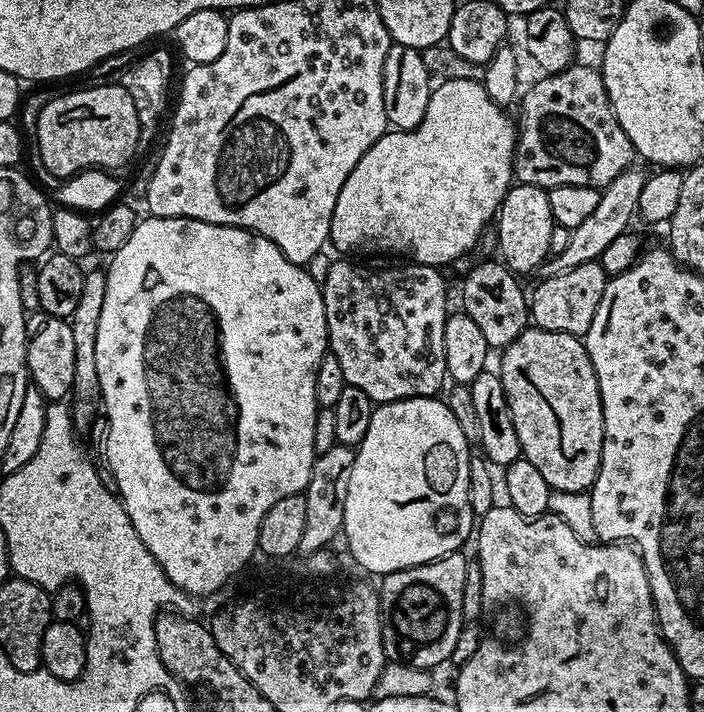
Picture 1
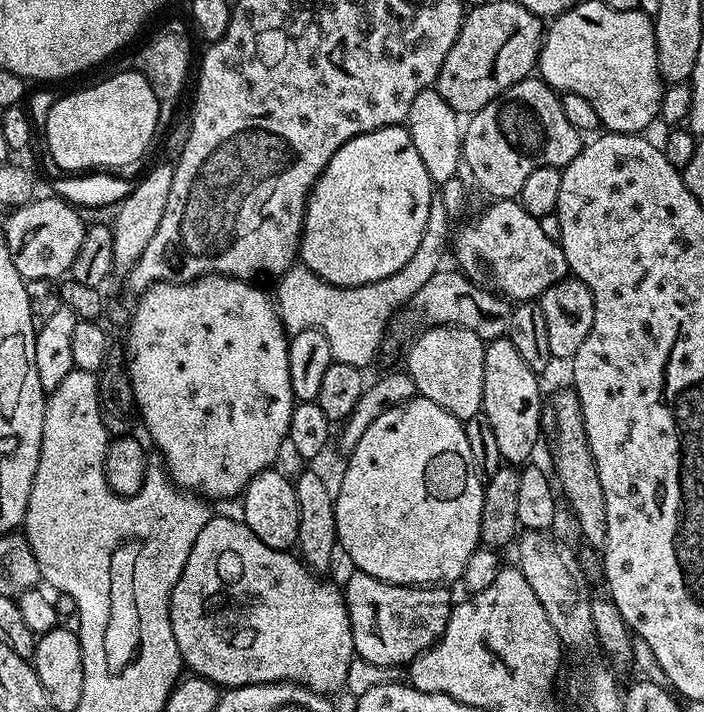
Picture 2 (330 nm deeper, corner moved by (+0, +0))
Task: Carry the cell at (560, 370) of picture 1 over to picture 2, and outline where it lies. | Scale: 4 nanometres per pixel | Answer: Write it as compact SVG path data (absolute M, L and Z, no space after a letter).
M567 391L556 392L549 400L547 397L542 408L542 432L546 444L548 440L552 447L552 464L556 467L555 483L563 499L564 496L568 499L581 534L593 544L589 544L593 549L600 550L606 542L606 498L602 498L602 482L598 482L598 472L590 454L580 403L575 391Z

